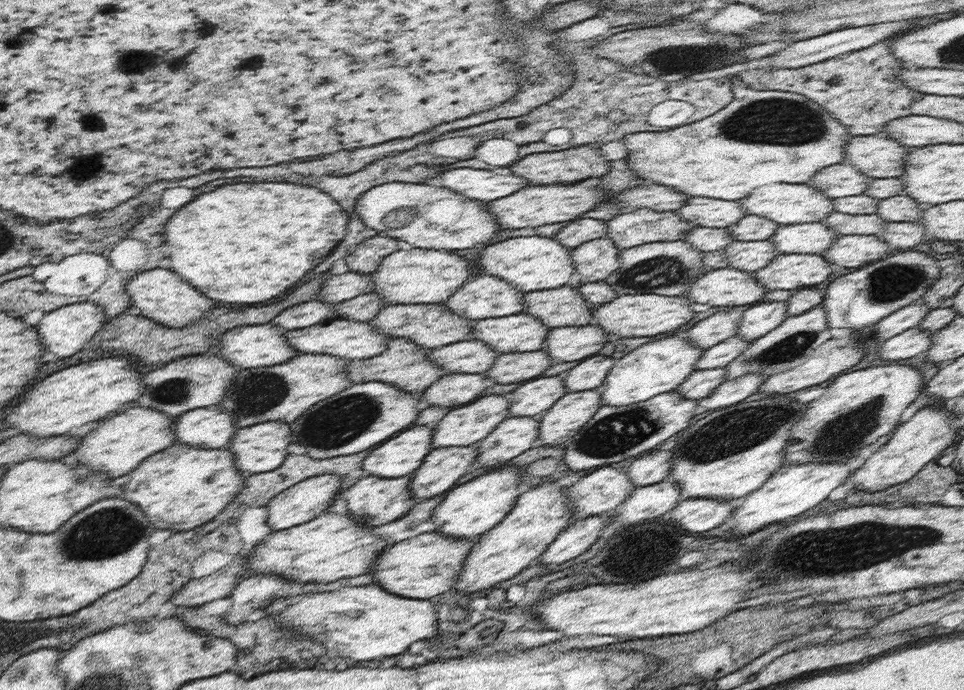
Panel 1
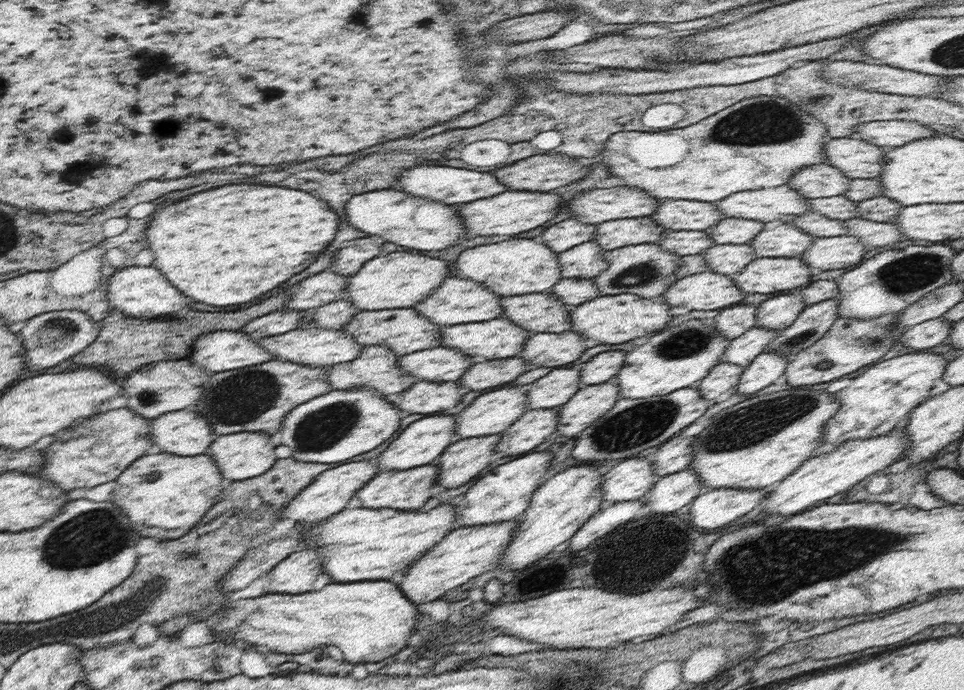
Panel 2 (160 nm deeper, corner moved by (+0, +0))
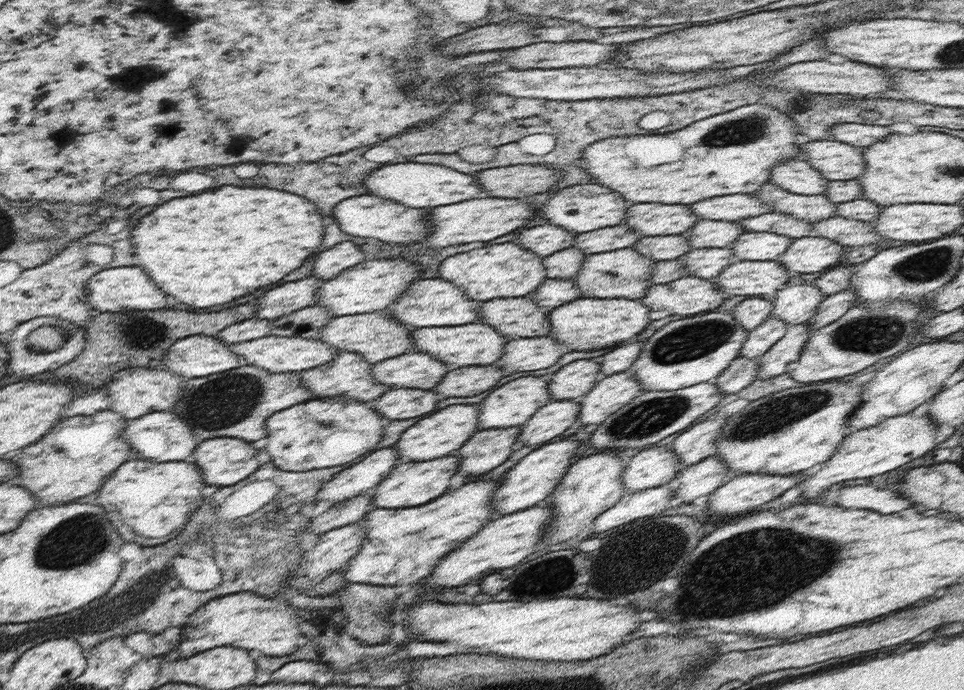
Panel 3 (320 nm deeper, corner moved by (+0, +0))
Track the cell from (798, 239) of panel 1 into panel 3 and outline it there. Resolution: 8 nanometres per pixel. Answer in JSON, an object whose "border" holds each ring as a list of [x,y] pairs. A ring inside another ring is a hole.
{"border":[[[742,231],[730,247],[738,261],[777,260],[791,242],[792,238],[774,232]]]}

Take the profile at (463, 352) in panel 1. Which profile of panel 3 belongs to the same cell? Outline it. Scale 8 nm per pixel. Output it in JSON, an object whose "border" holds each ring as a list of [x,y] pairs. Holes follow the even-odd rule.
{"border":[[[415,350],[393,356],[372,367],[374,381],[390,389],[434,390],[447,372],[443,362],[427,352]]]}

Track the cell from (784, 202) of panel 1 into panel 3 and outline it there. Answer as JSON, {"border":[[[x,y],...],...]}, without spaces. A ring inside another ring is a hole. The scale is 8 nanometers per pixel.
{"border":[[[753,194],[740,196],[715,196],[689,205],[693,214],[700,219],[724,220],[740,223],[744,219],[758,216],[760,213],[774,211],[769,204]]]}

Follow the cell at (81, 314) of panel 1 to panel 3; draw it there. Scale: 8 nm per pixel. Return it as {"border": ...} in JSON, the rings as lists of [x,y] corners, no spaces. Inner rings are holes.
{"border":[[[39,316],[32,320],[27,320],[14,329],[14,334],[10,336],[10,340],[6,342],[8,350],[10,350],[10,366],[8,366],[8,372],[10,374],[20,374],[20,376],[34,376],[34,374],[42,374],[42,372],[52,372],[63,366],[63,364],[68,364],[71,360],[74,360],[76,356],[83,351],[85,336],[84,328],[76,326],[67,320],[62,320],[61,318],[56,318],[55,316]],[[40,326],[52,326],[52,328],[60,328],[62,336],[64,334],[70,334],[66,340],[64,340],[64,346],[60,346],[58,350],[52,350],[52,352],[46,352],[46,350],[32,350],[28,346],[28,336],[40,328]]]}

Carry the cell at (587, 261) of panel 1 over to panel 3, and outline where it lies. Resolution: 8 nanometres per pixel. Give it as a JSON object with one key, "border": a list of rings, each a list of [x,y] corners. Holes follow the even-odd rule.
{"border":[[[572,246],[559,250],[543,258],[547,278],[572,279],[580,270],[585,254],[577,247]]]}

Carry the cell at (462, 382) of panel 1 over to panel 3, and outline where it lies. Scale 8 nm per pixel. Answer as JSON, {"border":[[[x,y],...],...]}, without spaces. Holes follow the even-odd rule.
{"border":[[[390,389],[382,397],[374,400],[374,411],[384,420],[406,420],[428,416],[436,411],[438,399],[436,390]]]}

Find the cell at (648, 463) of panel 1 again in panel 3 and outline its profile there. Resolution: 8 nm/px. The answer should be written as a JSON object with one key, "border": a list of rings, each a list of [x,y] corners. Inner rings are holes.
{"border":[[[727,418],[700,421],[681,433],[668,448],[679,456],[681,466],[690,466],[717,454],[716,439]]]}

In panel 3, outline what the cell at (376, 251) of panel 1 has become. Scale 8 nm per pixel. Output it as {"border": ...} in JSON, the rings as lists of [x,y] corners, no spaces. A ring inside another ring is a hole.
{"border":[[[352,241],[341,242],[332,248],[323,250],[316,256],[314,276],[323,282],[329,281],[343,270],[356,266],[367,258],[368,256],[360,249],[360,245]]]}

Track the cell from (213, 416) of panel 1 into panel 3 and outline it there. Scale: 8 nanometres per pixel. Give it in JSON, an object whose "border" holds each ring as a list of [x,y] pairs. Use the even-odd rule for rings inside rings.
{"border":[[[172,411],[150,412],[146,416],[127,420],[126,423],[121,439],[134,451],[135,456],[140,456],[142,460],[152,460],[156,463],[184,461],[184,458],[189,460],[194,450],[198,448],[187,421]]]}

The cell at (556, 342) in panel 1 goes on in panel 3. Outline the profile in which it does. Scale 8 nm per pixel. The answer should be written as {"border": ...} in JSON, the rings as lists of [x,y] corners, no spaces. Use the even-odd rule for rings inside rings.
{"border":[[[551,335],[508,341],[498,360],[502,376],[548,368],[560,360],[563,355],[562,347]]]}

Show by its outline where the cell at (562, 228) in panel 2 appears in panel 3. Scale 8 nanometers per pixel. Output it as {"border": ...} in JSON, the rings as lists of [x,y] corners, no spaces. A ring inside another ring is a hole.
{"border":[[[545,223],[542,226],[523,229],[513,242],[546,258],[556,251],[574,246],[576,235],[577,233],[570,232],[561,226]]]}

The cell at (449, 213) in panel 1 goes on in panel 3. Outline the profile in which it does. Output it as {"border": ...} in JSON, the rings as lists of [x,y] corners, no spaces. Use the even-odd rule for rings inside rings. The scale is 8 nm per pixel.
{"border":[[[366,193],[340,201],[333,212],[340,228],[352,236],[362,236],[369,241],[400,242],[400,248],[412,248],[410,242],[420,242],[428,236],[428,210],[416,210],[403,204],[396,204],[393,200],[384,199],[384,196]]]}

